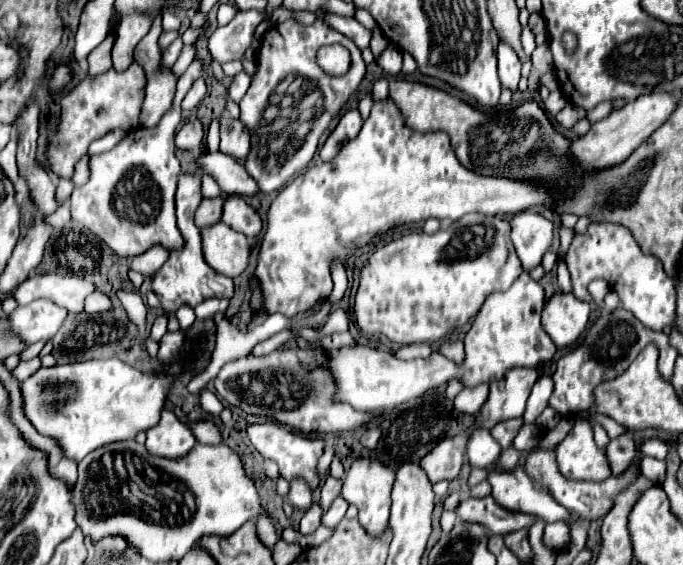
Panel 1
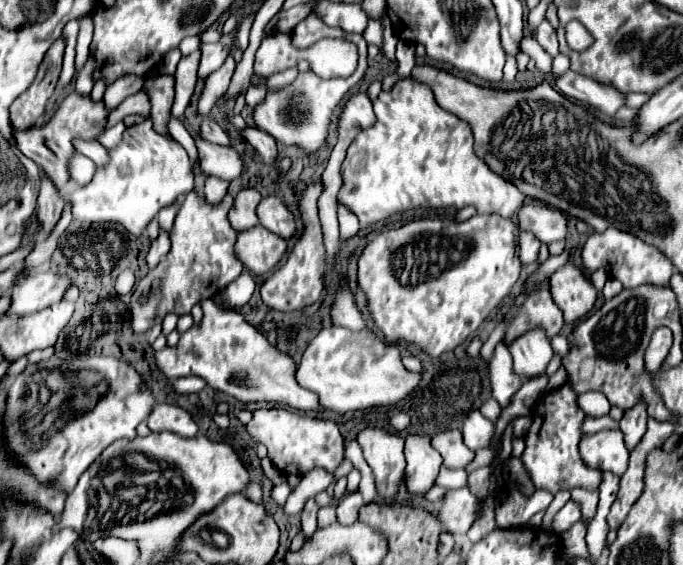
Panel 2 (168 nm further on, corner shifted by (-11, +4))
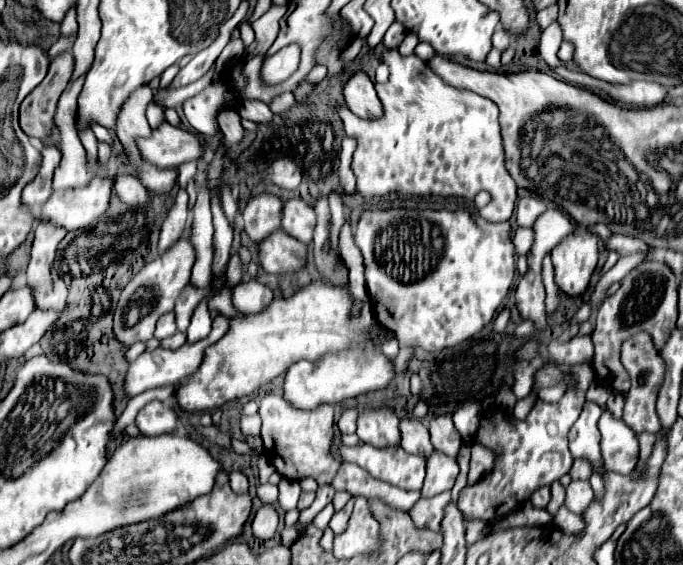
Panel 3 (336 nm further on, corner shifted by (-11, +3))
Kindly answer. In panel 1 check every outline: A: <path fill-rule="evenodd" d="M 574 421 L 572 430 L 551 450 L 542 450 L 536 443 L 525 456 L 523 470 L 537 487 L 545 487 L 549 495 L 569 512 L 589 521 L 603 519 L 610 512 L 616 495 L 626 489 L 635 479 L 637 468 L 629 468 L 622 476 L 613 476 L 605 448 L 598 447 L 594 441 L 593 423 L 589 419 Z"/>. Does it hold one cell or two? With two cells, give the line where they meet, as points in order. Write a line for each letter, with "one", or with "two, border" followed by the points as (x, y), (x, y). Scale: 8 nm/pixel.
A: two, border (555, 448), (559, 471), (568, 478), (601, 481), (610, 475), (612, 476)

